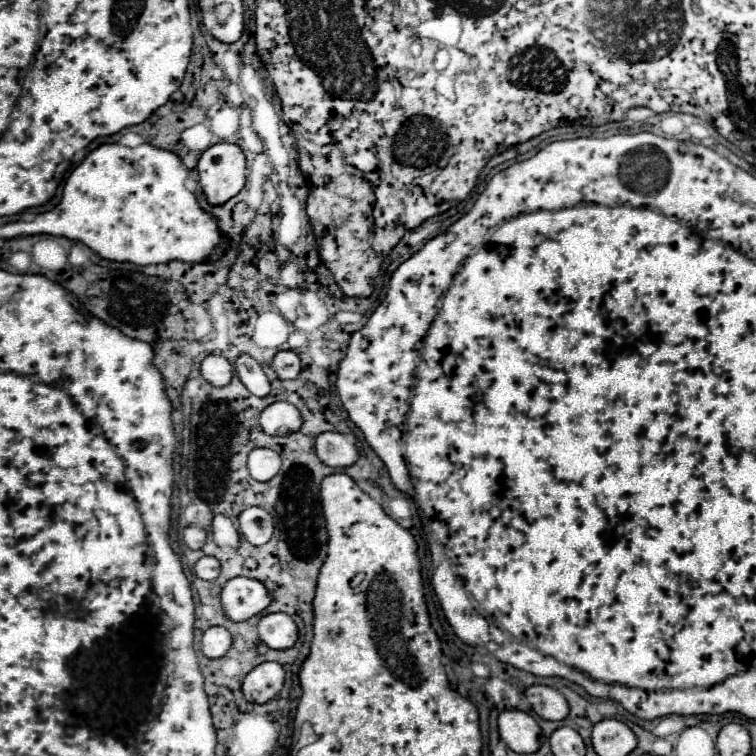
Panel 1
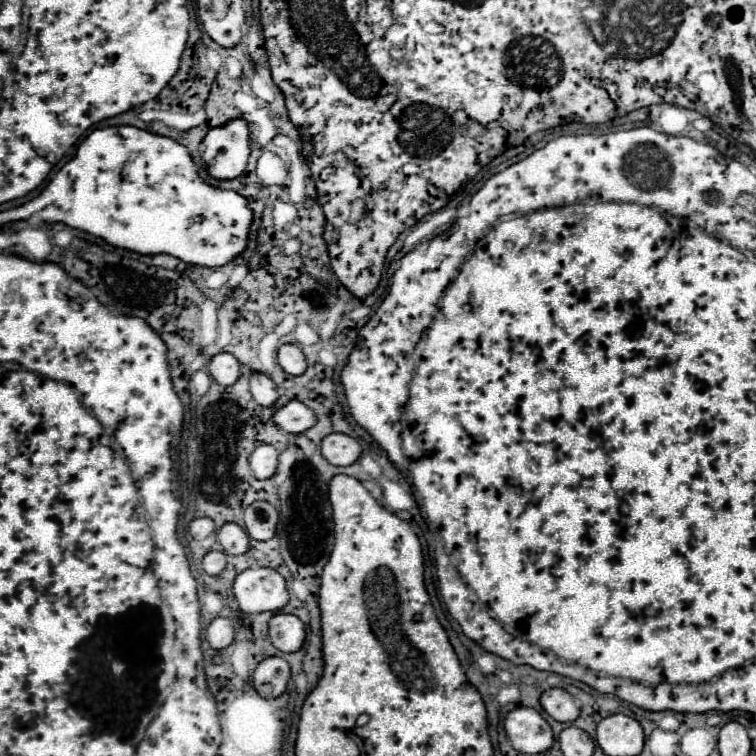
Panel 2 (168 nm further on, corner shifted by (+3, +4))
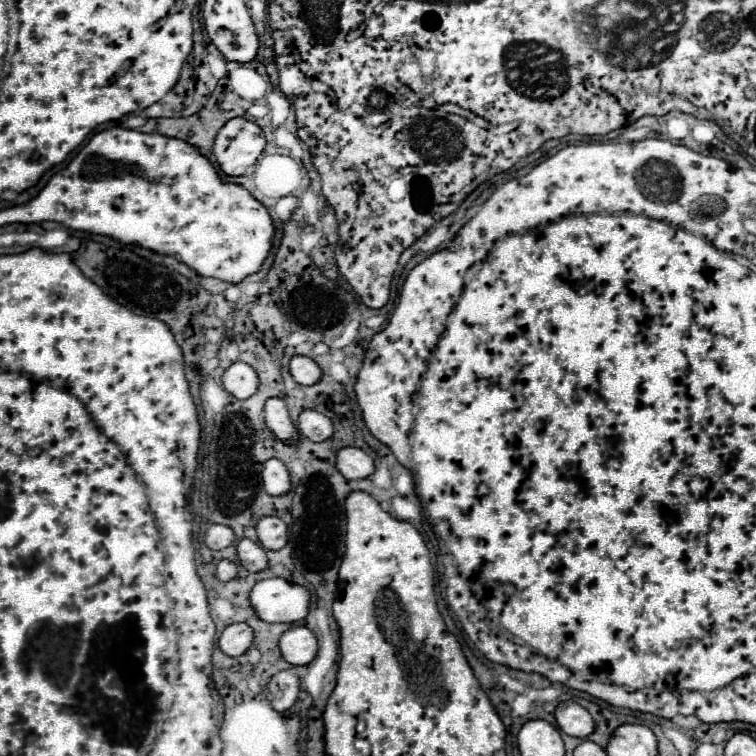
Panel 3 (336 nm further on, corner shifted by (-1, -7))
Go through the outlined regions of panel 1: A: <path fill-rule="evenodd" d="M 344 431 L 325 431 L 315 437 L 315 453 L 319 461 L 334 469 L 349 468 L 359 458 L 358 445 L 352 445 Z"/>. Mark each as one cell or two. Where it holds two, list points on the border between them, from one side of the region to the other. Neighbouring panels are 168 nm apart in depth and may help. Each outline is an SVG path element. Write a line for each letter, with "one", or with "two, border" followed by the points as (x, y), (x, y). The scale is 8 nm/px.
A: one

